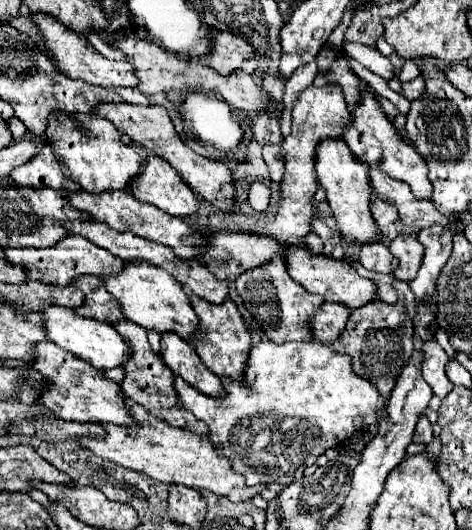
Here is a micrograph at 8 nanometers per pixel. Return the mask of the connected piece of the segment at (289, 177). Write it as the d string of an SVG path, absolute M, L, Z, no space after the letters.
M325 85L323 87L310 86L303 89L297 97L297 103L293 107L293 127L291 135L285 137L281 145L285 171L281 177L281 201L277 215L271 223L267 223L259 235L273 237L277 243L301 247L305 245L305 237L311 233L311 221L315 217L315 201L313 195L319 187L317 175L315 175L315 147L323 139L341 139L345 127L349 125L349 111L343 99L343 91L337 85Z

